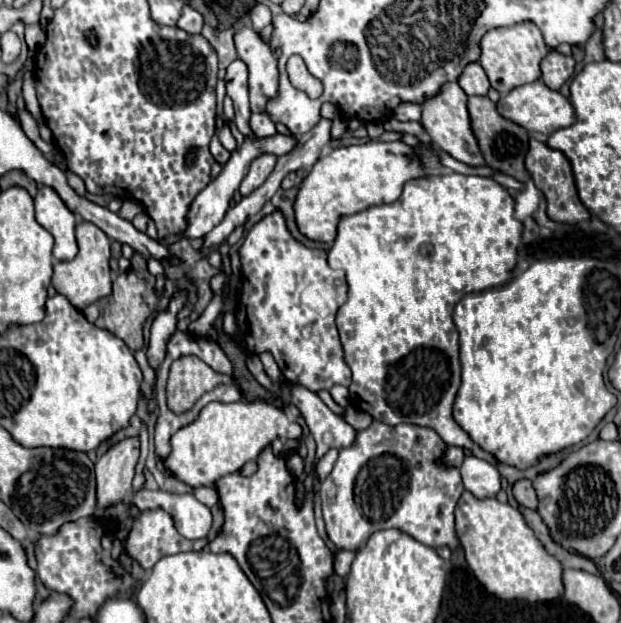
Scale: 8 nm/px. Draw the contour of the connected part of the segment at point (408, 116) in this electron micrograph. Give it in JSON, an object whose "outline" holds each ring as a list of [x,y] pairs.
{"outline":[[[401,104],[399,108],[395,108],[393,118],[401,120],[401,122],[411,122],[411,120],[421,120],[421,106],[419,104]]]}

